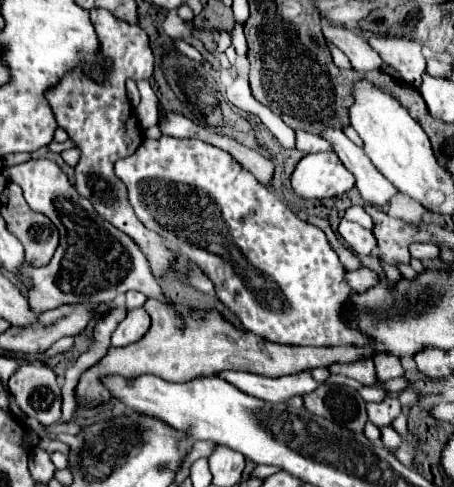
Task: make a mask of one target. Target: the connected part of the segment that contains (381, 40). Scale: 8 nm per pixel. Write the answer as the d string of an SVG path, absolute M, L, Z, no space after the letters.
M372 37L369 43L389 66L398 71L402 80L414 89L420 89L420 81L426 71L426 59L420 46L387 37Z

